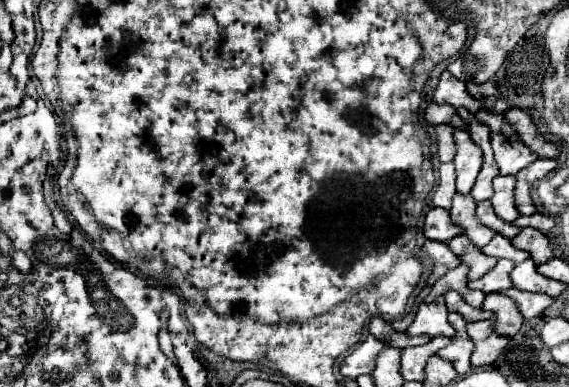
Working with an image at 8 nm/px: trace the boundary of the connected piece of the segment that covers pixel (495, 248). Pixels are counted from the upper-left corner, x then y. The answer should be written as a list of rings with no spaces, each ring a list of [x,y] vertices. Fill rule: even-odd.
[[[495,235],[491,241],[489,241],[489,245],[485,245],[485,249],[481,249],[485,255],[493,255],[493,257],[507,257],[507,259],[511,259],[511,261],[515,261],[515,263],[519,263],[519,261],[525,261],[525,259],[529,259],[531,255],[527,253],[527,251],[519,251],[517,247],[513,247],[511,245],[511,241],[507,239],[507,237],[501,237],[501,235]]]

